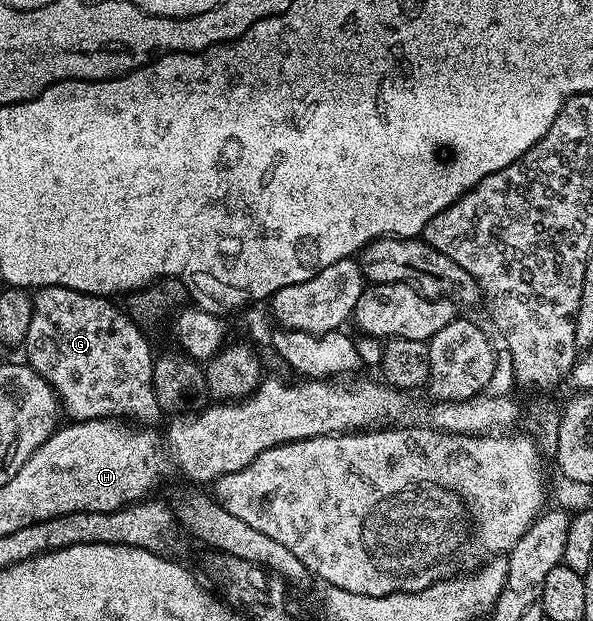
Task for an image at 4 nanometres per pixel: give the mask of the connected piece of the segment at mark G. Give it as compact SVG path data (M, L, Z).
M39 288L32 299L32 323L26 335L24 360L40 378L50 383L61 411L65 415L67 412L74 422L125 418L142 426L153 425L153 420L160 415L152 386L156 356L150 353L150 344L142 337L139 325L105 296L90 296L71 288Z

